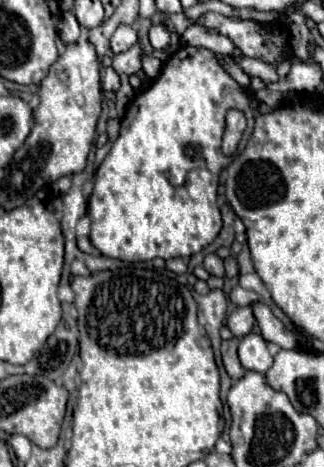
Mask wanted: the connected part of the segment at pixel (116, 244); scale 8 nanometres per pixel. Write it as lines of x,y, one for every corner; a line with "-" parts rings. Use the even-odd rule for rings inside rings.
183,44
165,62
159,78
141,92
127,108
121,120
119,138
95,172
95,186
89,196
91,244
109,258
139,262
153,258
189,258
215,240
222,228
218,197
217,171
227,167
231,157
221,152
227,110
251,110
251,102
239,82
217,62
215,52
203,46

